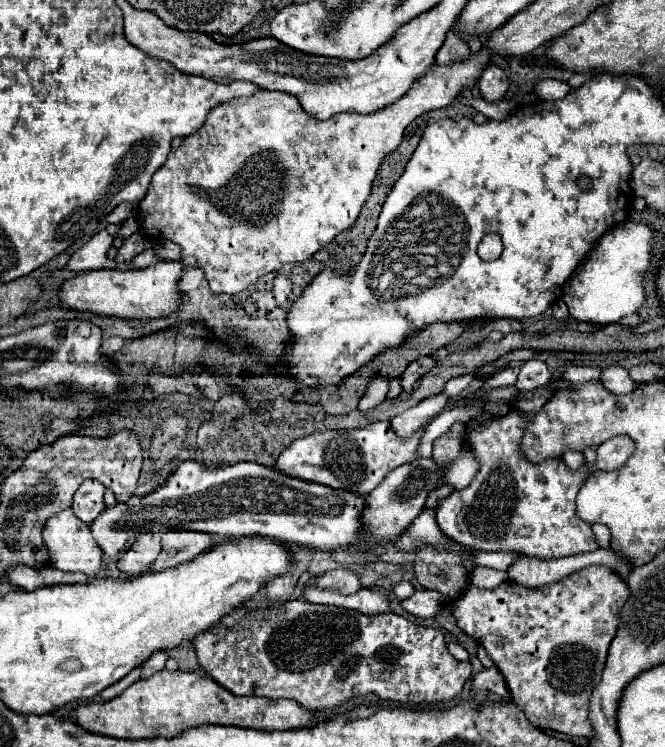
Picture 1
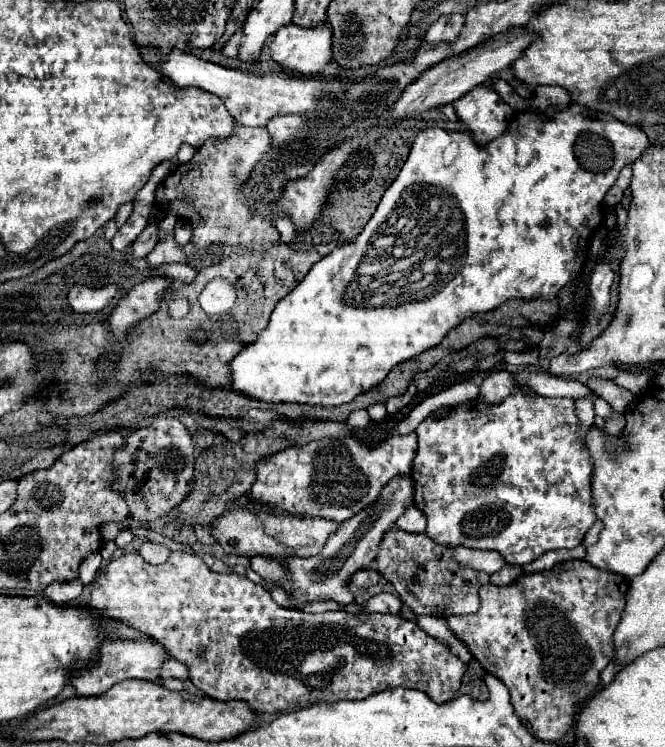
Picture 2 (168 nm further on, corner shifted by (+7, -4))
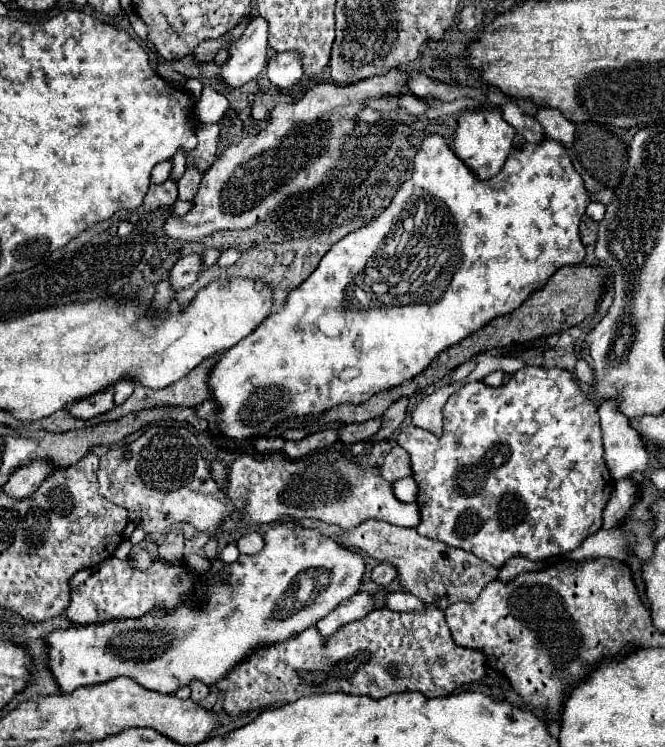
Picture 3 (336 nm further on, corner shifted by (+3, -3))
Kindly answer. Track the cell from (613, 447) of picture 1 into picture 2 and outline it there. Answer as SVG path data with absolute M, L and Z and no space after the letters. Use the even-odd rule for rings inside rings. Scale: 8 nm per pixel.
M514 388L512 394L498 402L498 404L486 404L482 398L474 398L470 402L464 402L460 406L454 406L444 416L428 416L418 428L418 448L412 462L412 482L414 482L414 500L416 508L424 512L428 518L426 534L442 546L466 546L472 550L496 550L508 564L530 564L536 558L540 558L544 552L558 550L558 548L574 548L582 544L584 534L588 528L596 522L596 514L592 508L592 456L586 448L584 436L578 432L580 420L574 414L574 400L572 398L544 398L544 396L528 396L522 392L522 388Z

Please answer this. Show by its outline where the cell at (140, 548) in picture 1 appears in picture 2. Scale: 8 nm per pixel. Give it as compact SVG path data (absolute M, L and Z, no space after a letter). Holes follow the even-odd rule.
M124 552L120 558L110 560L96 576L96 580L92 582L92 590L90 590L90 600L88 600L88 610L94 616L106 618L106 620L114 620L114 622L122 622L154 640L160 640L172 658L182 660L182 664L188 664L190 668L190 680L196 688L200 688L206 696L214 698L214 700L242 700L246 702L254 712L286 712L290 708L298 708L298 706L306 706L306 704L314 704L314 702L338 702L338 700L364 700L370 694L388 690L388 688L412 688L412 690L420 690L424 694L428 694L436 704L444 704L448 700L452 700L460 688L462 676L466 672L466 664L454 656L450 652L450 648L446 644L442 644L440 640L428 636L414 620L406 620L402 616L396 614L372 614L372 616L364 616L364 614L350 614L350 612L324 612L324 614L308 614L302 610L290 610L290 608L280 608L272 596L260 586L250 582L246 576L238 576L238 574L218 574L212 572L202 558L198 558L196 554L186 554L186 552L172 552L172 556L160 564L160 566L152 566L148 562L142 560L142 556L138 552Z

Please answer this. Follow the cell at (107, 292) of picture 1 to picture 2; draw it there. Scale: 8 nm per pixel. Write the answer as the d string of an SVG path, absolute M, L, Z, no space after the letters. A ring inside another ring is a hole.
M74 286L68 294L70 306L76 312L98 312L114 298L114 288L88 288L88 286Z

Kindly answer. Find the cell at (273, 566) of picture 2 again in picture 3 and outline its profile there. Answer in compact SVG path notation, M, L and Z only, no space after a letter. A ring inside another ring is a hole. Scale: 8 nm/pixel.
M248 531L248 533L240 535L240 539L236 541L236 545L238 545L240 553L244 553L244 555L256 555L258 551L264 549L264 539L256 531Z

